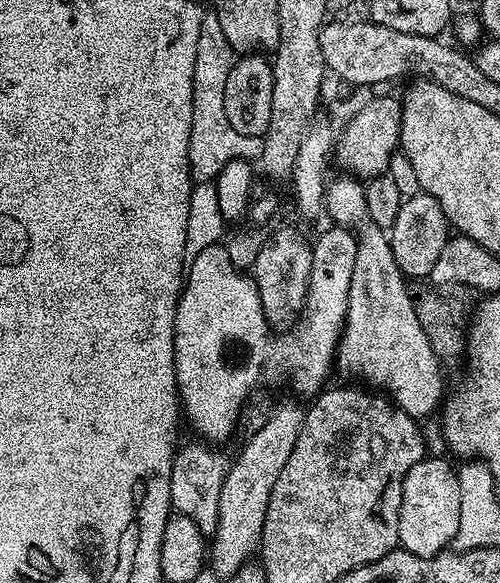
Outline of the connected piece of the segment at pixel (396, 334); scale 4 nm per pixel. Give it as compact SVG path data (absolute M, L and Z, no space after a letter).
M351 175L342 176L326 186L323 199L326 216L331 216L339 224L336 226L354 233L357 243L357 263L353 263L353 283L347 288L349 293L347 321L343 324L343 335L339 339L337 350L338 372L340 369L341 372L364 381L359 383L386 395L409 416L424 419L423 417L429 416L434 411L438 403L440 406L445 395L443 373L439 370L440 359L433 351L429 339L425 339L425 331L421 331L421 322L417 320L415 310L415 298L412 290L407 290L408 278L403 276L401 267L397 267L397 261L393 259L388 234L381 227L377 227L377 223L373 223L369 215L369 207L365 203L364 182Z

